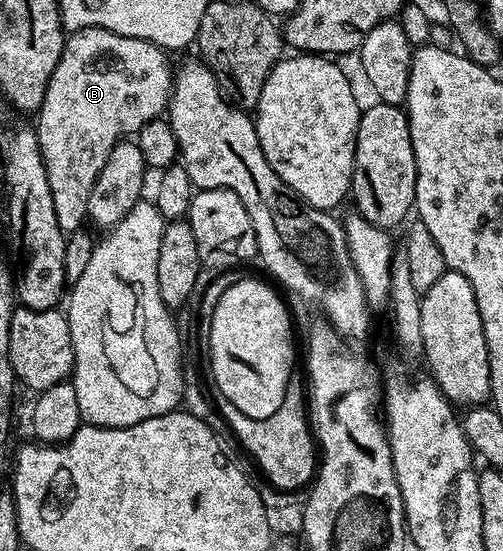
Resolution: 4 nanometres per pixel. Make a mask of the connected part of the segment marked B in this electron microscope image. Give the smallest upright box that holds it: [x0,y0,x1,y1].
[35,25,174,235]

